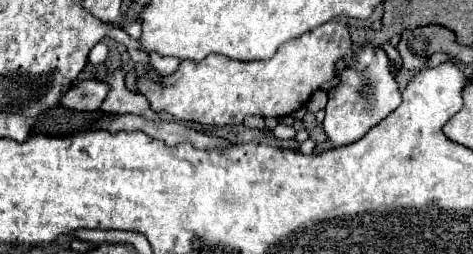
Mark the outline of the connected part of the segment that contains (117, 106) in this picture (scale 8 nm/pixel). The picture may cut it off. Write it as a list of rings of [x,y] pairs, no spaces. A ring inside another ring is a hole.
[[[118,70],[116,74],[106,74],[106,76],[98,76],[102,82],[110,84],[110,94],[102,104],[104,112],[110,114],[138,114],[144,116],[148,120],[160,120],[160,116],[156,112],[152,112],[148,100],[140,94],[132,94],[130,90],[126,90],[124,86],[124,72]]]

